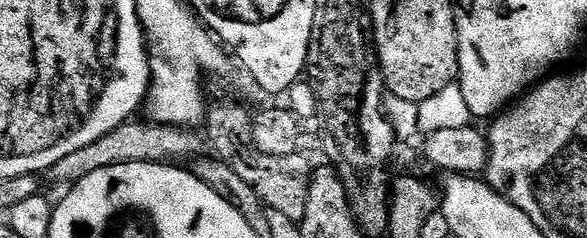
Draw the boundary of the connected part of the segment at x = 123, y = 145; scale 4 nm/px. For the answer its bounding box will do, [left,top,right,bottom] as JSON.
[47,118,203,186]

